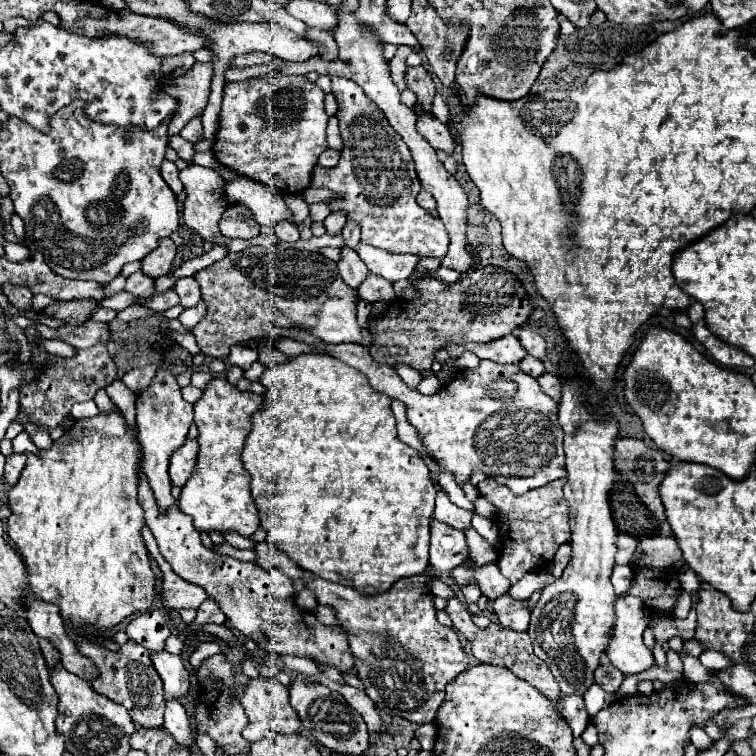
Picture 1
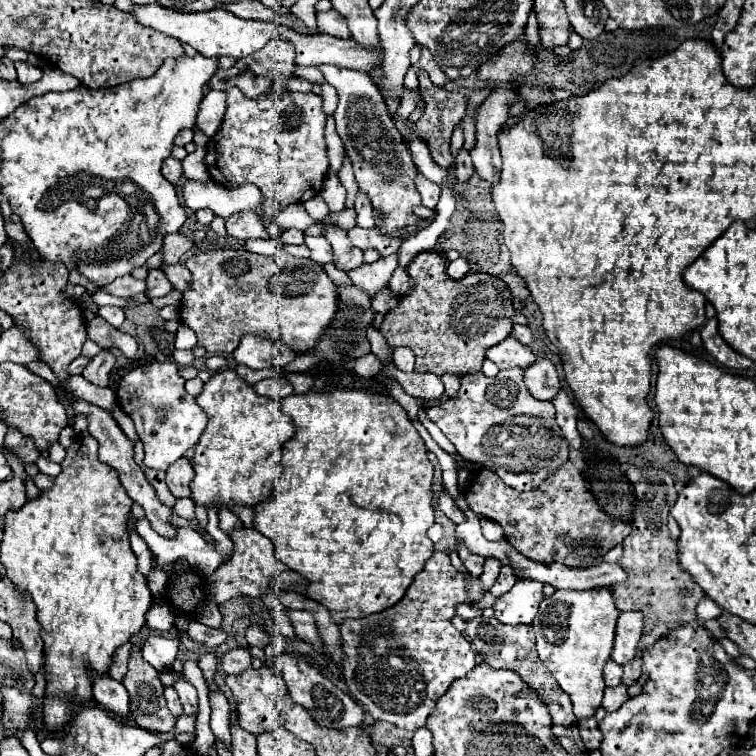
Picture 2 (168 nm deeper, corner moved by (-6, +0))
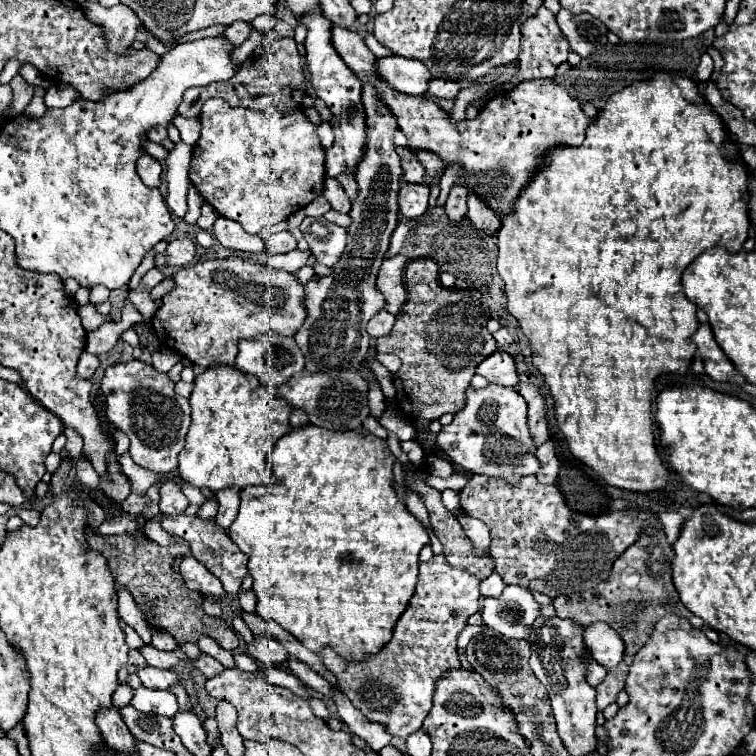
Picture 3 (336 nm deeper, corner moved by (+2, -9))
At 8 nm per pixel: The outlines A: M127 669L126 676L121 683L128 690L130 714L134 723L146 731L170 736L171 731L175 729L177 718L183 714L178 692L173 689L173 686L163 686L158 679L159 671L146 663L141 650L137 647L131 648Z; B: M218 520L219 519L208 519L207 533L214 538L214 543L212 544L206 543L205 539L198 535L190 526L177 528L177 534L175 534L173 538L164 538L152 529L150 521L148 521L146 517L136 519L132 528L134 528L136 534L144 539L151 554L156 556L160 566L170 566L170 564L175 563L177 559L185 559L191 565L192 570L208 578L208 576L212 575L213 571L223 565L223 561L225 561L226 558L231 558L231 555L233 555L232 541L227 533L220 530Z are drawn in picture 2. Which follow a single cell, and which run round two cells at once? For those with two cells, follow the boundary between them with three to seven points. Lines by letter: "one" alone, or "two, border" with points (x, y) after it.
A: two, border (163, 686), (163, 699), (167, 708), (176, 718)
B: one

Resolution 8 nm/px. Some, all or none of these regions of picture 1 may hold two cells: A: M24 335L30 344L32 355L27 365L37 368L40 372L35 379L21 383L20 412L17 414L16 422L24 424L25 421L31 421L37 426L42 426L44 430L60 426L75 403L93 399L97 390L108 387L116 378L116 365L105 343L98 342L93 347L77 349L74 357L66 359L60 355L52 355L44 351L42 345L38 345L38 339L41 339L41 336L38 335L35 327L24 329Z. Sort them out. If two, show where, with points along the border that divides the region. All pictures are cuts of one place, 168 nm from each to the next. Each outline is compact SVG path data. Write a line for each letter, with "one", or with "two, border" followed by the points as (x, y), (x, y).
A: one

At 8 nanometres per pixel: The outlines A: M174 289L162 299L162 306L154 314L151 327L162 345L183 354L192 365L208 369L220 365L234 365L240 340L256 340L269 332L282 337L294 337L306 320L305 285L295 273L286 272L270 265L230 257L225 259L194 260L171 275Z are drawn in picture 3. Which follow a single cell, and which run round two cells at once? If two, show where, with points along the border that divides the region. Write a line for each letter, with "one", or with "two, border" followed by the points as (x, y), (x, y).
A: one

